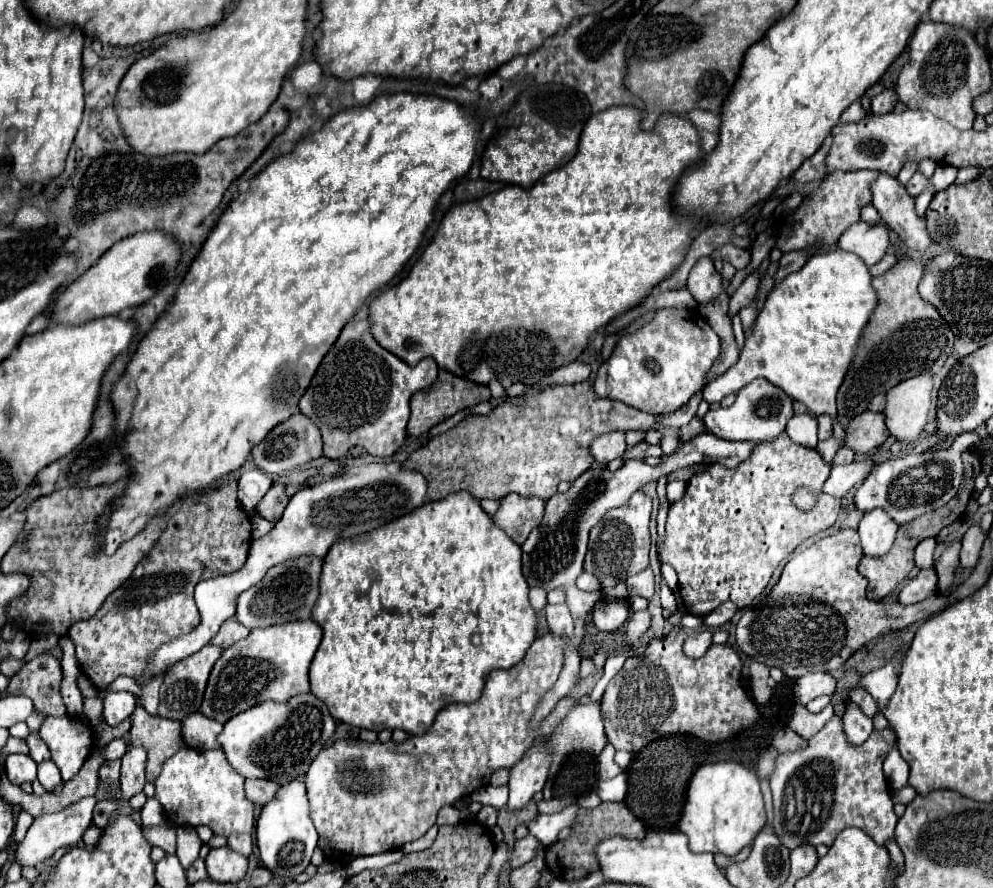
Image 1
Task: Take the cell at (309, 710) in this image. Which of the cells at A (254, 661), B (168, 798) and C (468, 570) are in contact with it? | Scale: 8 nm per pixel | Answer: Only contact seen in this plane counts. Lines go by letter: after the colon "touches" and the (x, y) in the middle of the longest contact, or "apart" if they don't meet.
A: touches (264, 702)
B: touches (231, 765)
C: touches (325, 704)

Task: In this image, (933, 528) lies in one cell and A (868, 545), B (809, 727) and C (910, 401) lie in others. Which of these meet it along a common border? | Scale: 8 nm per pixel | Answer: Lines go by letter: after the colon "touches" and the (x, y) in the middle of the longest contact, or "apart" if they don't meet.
A: touches (887, 551)
B: apart
C: apart

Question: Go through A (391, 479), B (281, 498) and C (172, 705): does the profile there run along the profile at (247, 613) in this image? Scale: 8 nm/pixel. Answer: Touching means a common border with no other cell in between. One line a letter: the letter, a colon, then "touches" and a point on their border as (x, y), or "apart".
A: touches (267, 571)
B: apart
C: apart

